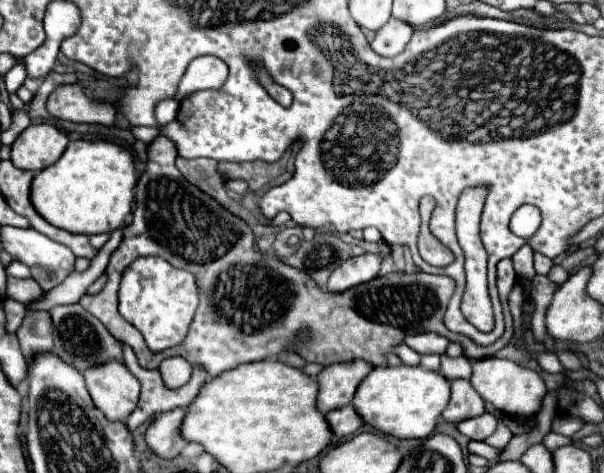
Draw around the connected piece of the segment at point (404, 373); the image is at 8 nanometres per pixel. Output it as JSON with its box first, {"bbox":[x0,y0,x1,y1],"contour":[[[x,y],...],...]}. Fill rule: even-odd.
{"bbox":[352,366,450,440],"contour":[[[396,366],[396,368],[374,368],[358,386],[352,406],[366,426],[382,432],[384,436],[408,440],[428,438],[436,422],[450,400],[450,382],[432,370],[422,366]]]}

